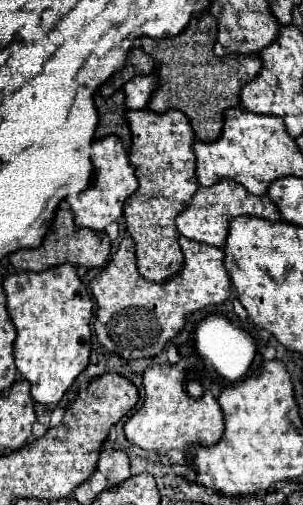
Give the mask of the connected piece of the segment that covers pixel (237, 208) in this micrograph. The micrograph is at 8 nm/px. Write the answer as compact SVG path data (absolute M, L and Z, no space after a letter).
M221 180L221 182L217 182L209 188L199 186L191 206L185 208L175 218L175 226L189 240L205 242L205 244L211 244L211 246L223 246L225 238L227 238L229 222L233 218L241 216L241 214L249 214L249 216L257 216L257 218L265 218L265 220L281 220L277 206L265 194L263 196L253 196L241 184L237 184L235 180Z

